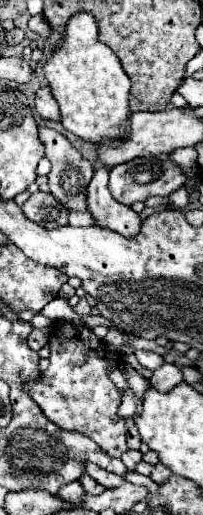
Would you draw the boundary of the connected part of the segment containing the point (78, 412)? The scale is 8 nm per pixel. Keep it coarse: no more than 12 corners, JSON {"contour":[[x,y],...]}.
{"contour":[[60,320],[24,390],[56,426],[128,450],[108,372],[122,356]]}

